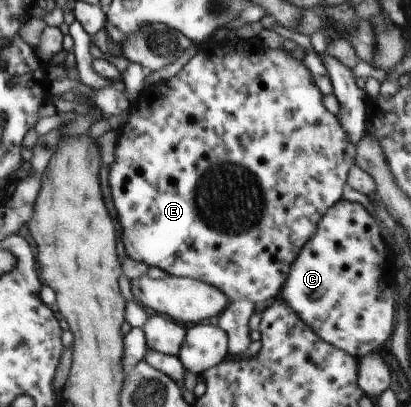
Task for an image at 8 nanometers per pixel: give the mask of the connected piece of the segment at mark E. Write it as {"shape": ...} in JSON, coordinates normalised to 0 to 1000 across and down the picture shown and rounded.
{"shape":[[[516,98],[501,113],[489,113],[472,133],[472,138],[445,162],[445,167],[421,187],[414,197],[404,201],[380,204],[360,214],[348,231],[343,231],[331,251],[319,258],[316,290],[311,300],[294,322],[287,324],[287,349],[280,369],[280,398],[268,405],[265,425],[265,455],[270,462],[270,479],[275,486],[277,506],[287,528],[287,545],[297,555],[294,568],[294,592],[304,604],[304,624],[316,634],[336,641],[338,646],[355,646],[365,654],[382,654],[404,668],[409,676],[423,676],[431,681],[467,681],[499,695],[513,698],[516,703],[530,705],[550,727],[552,735],[564,740],[577,740],[584,735],[599,735],[601,740],[613,740],[618,747],[633,757],[647,749],[662,737],[672,735],[681,722],[686,722],[689,700],[698,686],[706,656],[727,627],[727,619],[740,609],[740,602],[759,580],[764,580],[766,565],[774,555],[774,543],[793,526],[793,518],[813,506],[827,489],[832,489],[832,477],[837,477],[837,452],[844,450],[844,432],[852,410],[864,403],[866,361],[861,351],[852,349],[842,322],[832,314],[820,285],[808,280],[800,270],[793,270],[791,256],[786,251],[786,231],[764,206],[754,177],[740,162],[735,150],[710,143],[706,128],[698,128],[689,118],[659,120],[652,111],[633,113],[628,108],[628,123],[618,128],[618,108],[599,98],[560,98],[550,103],[535,103],[535,98]]]}

